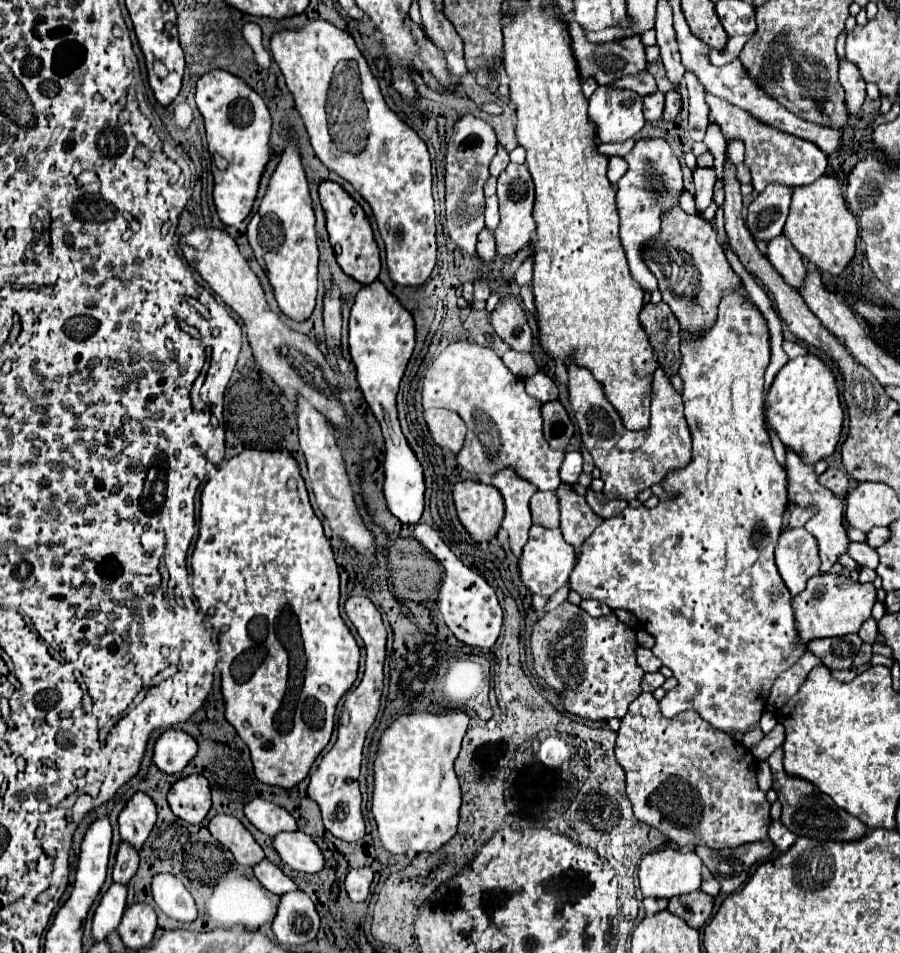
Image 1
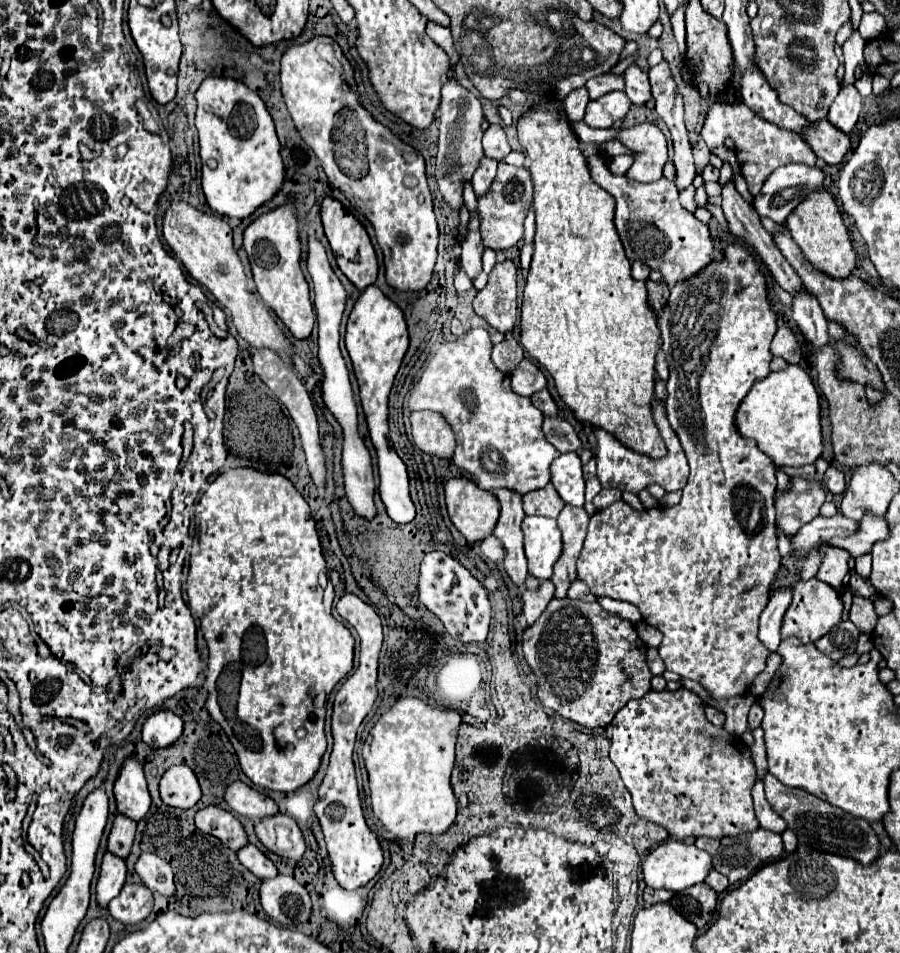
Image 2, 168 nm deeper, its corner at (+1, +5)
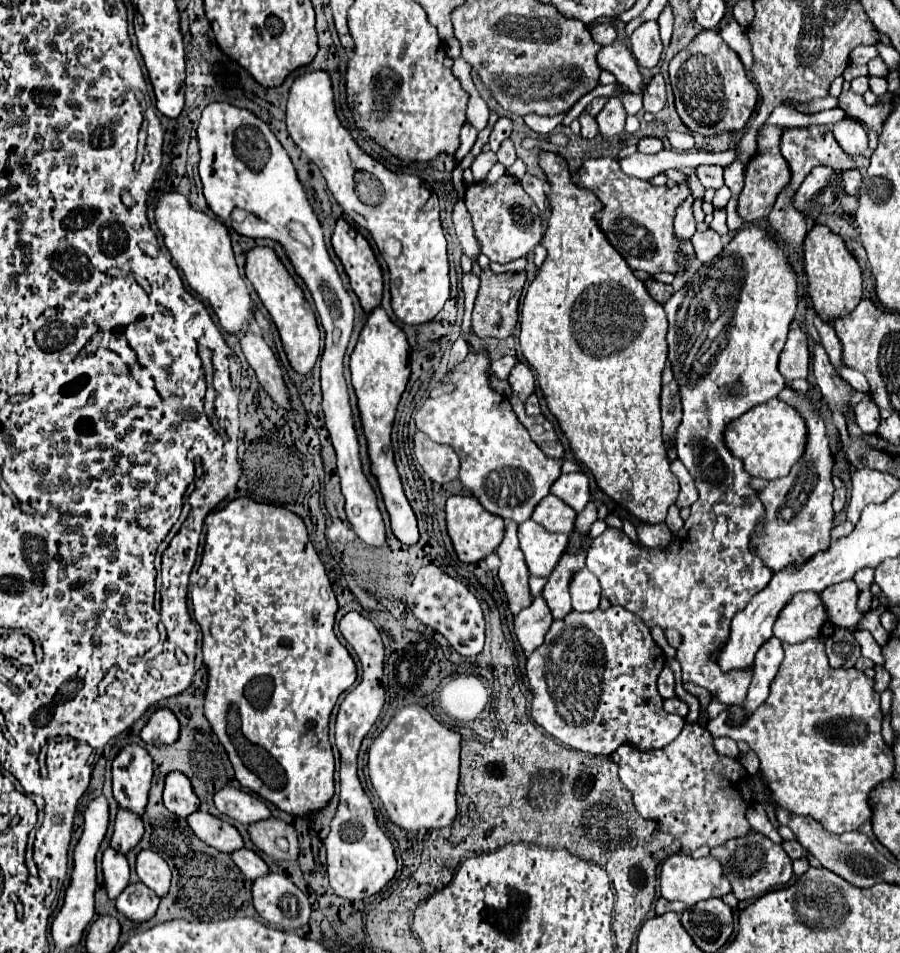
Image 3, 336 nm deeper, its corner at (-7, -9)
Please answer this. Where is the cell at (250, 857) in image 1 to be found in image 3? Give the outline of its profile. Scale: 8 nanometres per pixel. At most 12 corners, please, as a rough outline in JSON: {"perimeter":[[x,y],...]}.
{"perimeter":[[206,812],[188,826],[208,846],[232,854],[242,848],[238,830]]}

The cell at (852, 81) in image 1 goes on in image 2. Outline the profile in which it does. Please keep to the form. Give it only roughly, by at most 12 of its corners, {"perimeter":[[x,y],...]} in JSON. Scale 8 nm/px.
{"perimeter":[[854,84],[840,88],[828,120],[850,132],[860,116],[862,96]]}

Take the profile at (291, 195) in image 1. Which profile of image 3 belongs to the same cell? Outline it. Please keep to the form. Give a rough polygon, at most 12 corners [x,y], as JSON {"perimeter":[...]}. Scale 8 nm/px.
{"perimeter":[[266,246],[248,252],[246,278],[292,370],[320,354],[320,330],[302,288]]}

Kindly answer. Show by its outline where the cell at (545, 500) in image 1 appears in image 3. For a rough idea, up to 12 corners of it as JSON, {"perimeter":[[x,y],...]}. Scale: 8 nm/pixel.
{"perimeter":[[548,494],[532,518],[550,532],[570,534],[576,512]]}

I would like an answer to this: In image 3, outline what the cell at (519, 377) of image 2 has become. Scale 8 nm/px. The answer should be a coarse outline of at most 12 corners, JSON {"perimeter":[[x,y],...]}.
{"perimeter":[[518,362],[508,376],[512,394],[526,400],[534,392],[534,374]]}

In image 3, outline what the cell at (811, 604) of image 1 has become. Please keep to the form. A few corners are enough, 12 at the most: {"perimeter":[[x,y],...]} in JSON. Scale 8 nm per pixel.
{"perimeter":[[796,592],[774,636],[796,644],[818,638],[826,610],[814,592]]}

